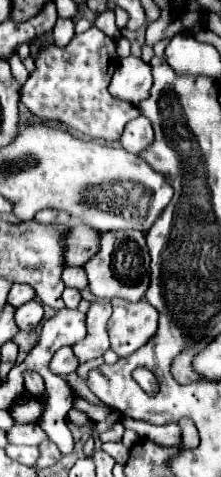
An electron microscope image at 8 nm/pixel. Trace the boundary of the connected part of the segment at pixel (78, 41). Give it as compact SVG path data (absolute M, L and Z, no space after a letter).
M90 27L88 31L74 35L66 47L58 47L54 43L42 45L34 59L36 69L20 91L22 103L42 121L60 121L68 129L80 131L92 139L104 139L108 143L118 141L126 123L136 119L140 111L132 103L112 97L108 91L118 63L118 55L112 53L112 45L112 39L98 27Z

